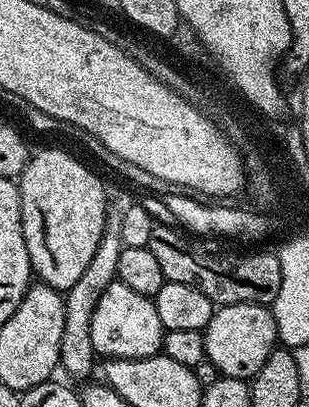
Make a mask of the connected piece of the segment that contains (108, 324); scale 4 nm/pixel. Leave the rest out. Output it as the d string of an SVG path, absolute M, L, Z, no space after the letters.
M117 279L106 286L102 298L98 298L98 306L94 306L94 318L90 322L90 338L100 358L141 360L155 356L163 349L165 331L162 318L158 318L155 299L138 294L138 290L130 290L130 286Z

